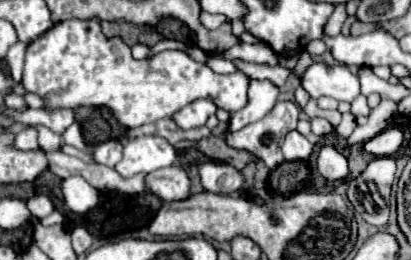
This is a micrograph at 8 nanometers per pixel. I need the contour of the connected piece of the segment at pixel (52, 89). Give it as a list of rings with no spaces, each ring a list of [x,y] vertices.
[[[64,20],[58,22],[56,28],[46,32],[42,40],[34,40],[26,52],[26,64],[22,74],[22,84],[28,92],[40,94],[46,100],[48,108],[78,108],[78,106],[108,106],[118,122],[126,128],[142,126],[146,122],[156,122],[160,118],[170,116],[170,112],[182,108],[182,104],[190,104],[190,100],[208,98],[218,108],[228,112],[236,112],[246,104],[246,88],[248,76],[242,72],[234,74],[216,74],[206,64],[194,62],[184,52],[160,52],[150,60],[134,60],[130,48],[120,38],[104,38],[104,32],[94,20]]]

